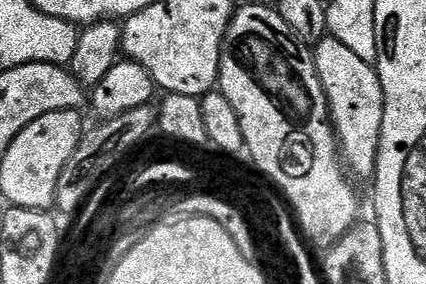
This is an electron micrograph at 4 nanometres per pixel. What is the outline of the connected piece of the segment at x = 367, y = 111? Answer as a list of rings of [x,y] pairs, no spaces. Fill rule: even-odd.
[[[328,35],[315,47],[313,62],[327,95],[329,120],[333,122],[337,144],[348,172],[354,178],[372,178],[377,171],[377,152],[385,114],[385,92],[376,68],[363,63],[355,51],[343,47],[339,39]]]

